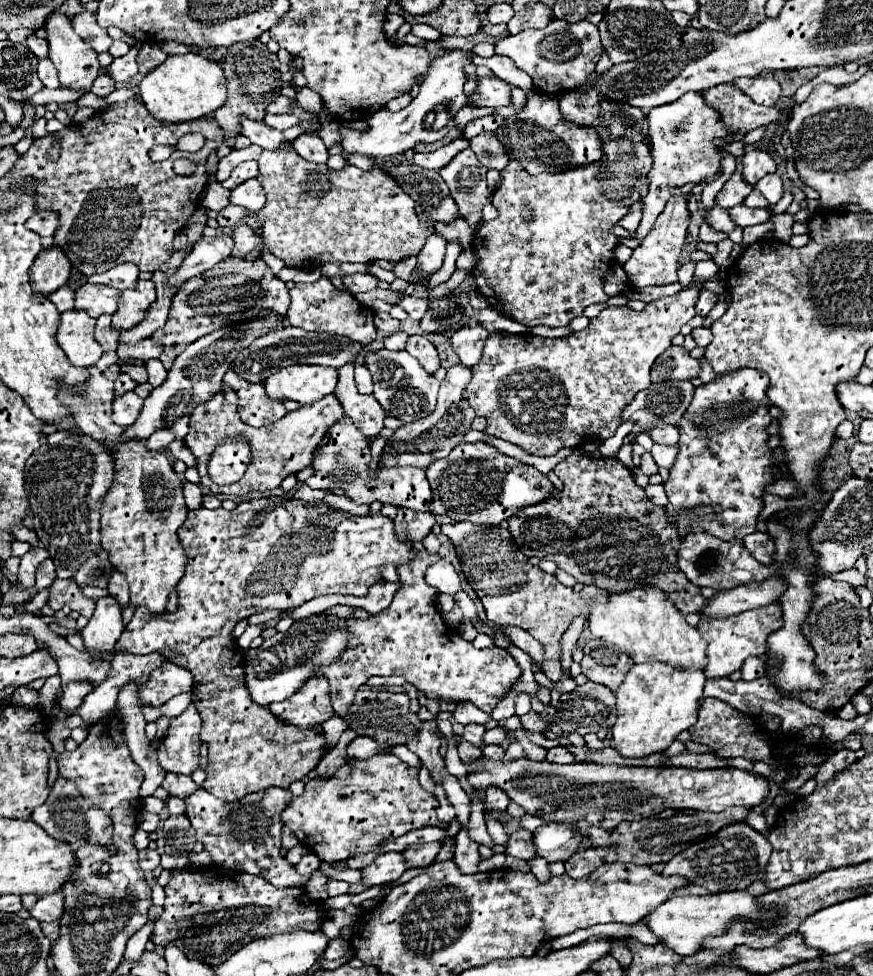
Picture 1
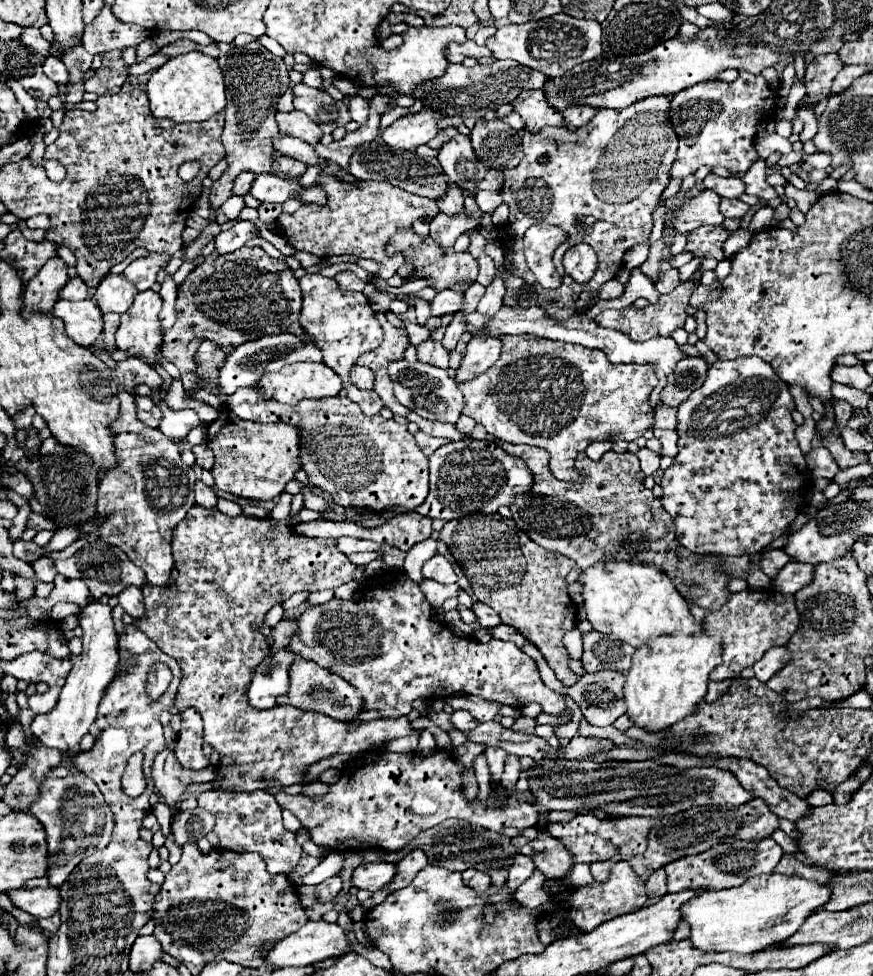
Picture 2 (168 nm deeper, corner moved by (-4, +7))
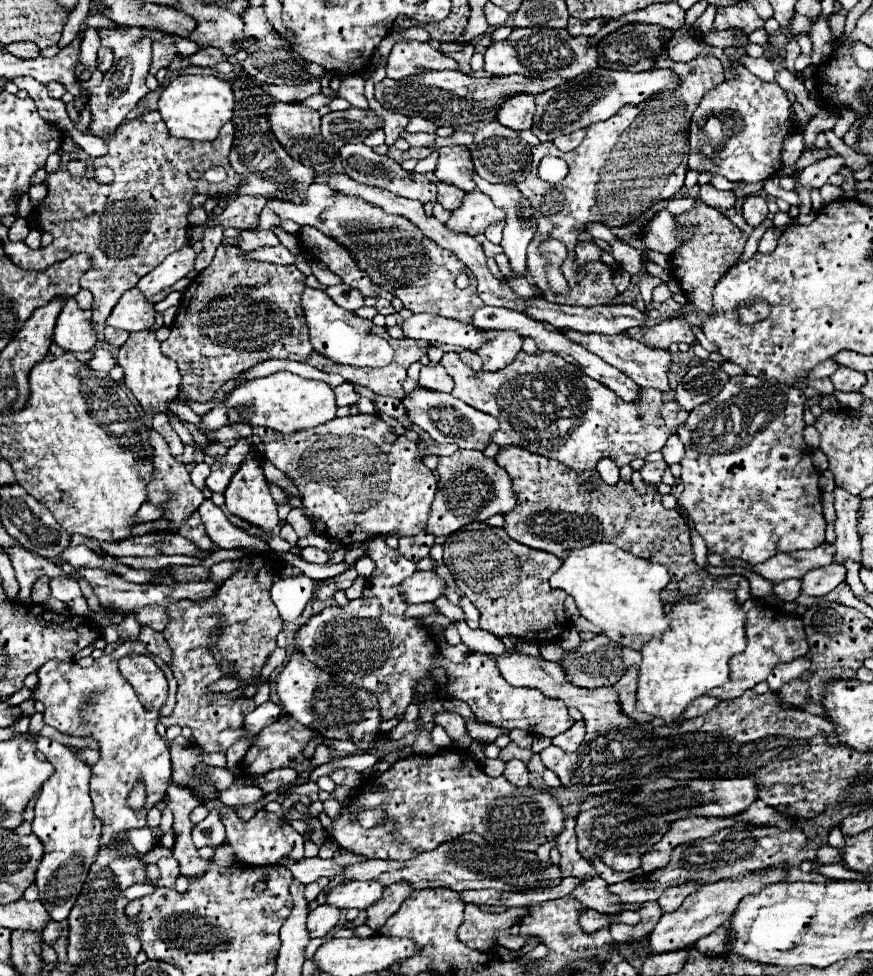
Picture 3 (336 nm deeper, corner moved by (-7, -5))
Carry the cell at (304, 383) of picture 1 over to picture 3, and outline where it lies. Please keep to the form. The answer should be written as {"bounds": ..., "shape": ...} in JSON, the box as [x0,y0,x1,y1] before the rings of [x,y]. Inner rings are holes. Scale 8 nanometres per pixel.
{"bounds":[228,372,336,434],"shape":[[[276,372],[266,378],[256,378],[236,388],[228,398],[230,422],[266,426],[282,434],[292,434],[336,418],[336,394],[326,382],[306,380],[292,372]]]}

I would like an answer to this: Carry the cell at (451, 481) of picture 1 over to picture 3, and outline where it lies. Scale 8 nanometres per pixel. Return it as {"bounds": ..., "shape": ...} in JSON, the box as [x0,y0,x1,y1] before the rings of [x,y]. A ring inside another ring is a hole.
{"bounds":[424,450,516,536],"shape":[[[458,450],[452,456],[438,458],[438,492],[432,502],[432,512],[424,532],[434,536],[450,536],[470,522],[486,522],[494,514],[512,512],[516,506],[516,492],[512,492],[512,480],[494,458],[486,458],[476,450]]]}

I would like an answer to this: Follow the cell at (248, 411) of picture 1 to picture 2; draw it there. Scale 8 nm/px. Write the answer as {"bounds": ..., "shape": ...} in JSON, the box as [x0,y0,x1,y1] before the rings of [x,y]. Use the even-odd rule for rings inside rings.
{"bounds":[229,388,429,512],"shape":[[[241,388],[235,392],[229,402],[229,410],[241,418],[251,422],[285,422],[299,428],[299,442],[301,442],[301,470],[305,470],[309,484],[327,492],[335,504],[343,508],[357,508],[357,510],[373,510],[383,512],[395,506],[401,508],[415,508],[421,506],[427,492],[429,492],[429,468],[427,456],[415,444],[413,434],[409,434],[407,426],[397,424],[395,420],[385,420],[381,414],[365,416],[361,408],[347,398],[325,398],[325,400],[301,400],[297,406],[277,404],[273,400],[265,400],[261,392],[255,388]]]}

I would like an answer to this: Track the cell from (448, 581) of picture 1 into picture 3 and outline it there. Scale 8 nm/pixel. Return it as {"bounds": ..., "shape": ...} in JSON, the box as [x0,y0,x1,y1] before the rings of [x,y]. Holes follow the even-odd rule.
{"bounds":[402,572,446,604],"shape":[[[416,572],[402,584],[402,598],[408,604],[434,602],[446,594],[446,580],[436,572]]]}

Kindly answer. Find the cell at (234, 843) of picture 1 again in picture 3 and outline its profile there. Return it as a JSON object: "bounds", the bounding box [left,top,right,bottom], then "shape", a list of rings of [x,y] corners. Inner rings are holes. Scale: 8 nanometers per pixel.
{"bounds":[220,806,304,866],"shape":[[[222,806],[220,820],[226,826],[226,842],[234,850],[234,856],[240,863],[249,866],[268,866],[278,864],[282,858],[300,860],[304,857],[304,838],[290,824],[284,824],[272,812],[258,810],[250,820],[244,822],[234,808]]]}

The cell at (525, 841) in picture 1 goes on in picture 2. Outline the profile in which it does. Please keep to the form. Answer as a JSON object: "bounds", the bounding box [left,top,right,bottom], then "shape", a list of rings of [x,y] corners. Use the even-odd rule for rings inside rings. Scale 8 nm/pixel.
{"bounds":[529,832,573,880],"shape":[[[539,832],[537,840],[531,840],[529,846],[535,850],[533,862],[549,880],[563,880],[573,868],[573,854],[561,844],[561,840]]]}

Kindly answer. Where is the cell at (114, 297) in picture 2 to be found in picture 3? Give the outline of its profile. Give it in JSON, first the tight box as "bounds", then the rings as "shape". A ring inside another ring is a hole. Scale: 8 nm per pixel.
{"bounds":[106,288,154,332],"shape":[[[132,288],[124,292],[116,308],[112,308],[106,324],[126,332],[148,330],[154,324],[154,306],[140,294],[138,288]]]}

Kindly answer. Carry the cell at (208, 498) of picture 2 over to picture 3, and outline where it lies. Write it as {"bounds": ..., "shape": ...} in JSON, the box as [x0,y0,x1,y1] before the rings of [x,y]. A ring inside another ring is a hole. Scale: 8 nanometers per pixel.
{"bounds":[198,498,268,550],"shape":[[[206,498],[200,508],[198,508],[200,516],[202,516],[202,522],[206,526],[206,532],[208,536],[212,538],[212,542],[218,546],[218,548],[244,548],[244,550],[266,550],[268,544],[262,542],[260,538],[254,538],[250,536],[246,530],[234,526],[226,514],[222,512],[220,506],[216,506],[210,498]]]}

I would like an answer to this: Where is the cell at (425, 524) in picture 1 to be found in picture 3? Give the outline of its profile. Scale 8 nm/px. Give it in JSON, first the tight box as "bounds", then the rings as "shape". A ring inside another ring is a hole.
{"bounds":[398,534,434,562],"shape":[[[416,534],[416,536],[402,536],[398,544],[398,552],[412,560],[418,562],[420,558],[430,554],[430,548],[434,546],[434,536],[432,534]]]}

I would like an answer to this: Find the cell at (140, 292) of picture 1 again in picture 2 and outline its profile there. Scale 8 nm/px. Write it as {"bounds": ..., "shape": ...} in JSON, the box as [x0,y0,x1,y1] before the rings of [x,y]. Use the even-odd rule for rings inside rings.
{"bounds":[115,292,163,366],"shape":[[[139,292],[133,306],[121,316],[121,326],[115,334],[119,350],[125,350],[129,356],[141,358],[149,366],[159,364],[157,356],[163,344],[163,334],[157,316],[162,304],[157,292]]]}

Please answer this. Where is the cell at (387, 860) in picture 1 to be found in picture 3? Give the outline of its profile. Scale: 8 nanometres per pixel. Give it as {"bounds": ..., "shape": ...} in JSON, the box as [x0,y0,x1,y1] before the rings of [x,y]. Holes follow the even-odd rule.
{"bounds":[328,880,384,910],"shape":[[[374,880],[366,882],[346,882],[344,886],[336,886],[328,892],[328,904],[334,904],[338,908],[356,908],[356,910],[366,910],[372,906],[376,900],[380,900],[384,892],[384,886],[380,886]]]}

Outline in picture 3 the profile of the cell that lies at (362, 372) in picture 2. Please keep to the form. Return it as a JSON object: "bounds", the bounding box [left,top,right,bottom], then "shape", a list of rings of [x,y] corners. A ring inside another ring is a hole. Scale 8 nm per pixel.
{"bounds":[334,382,360,406],"shape":[[[350,382],[336,386],[334,392],[336,392],[338,406],[352,406],[352,404],[356,404],[356,400],[360,400],[360,394],[354,390],[354,386]]]}

